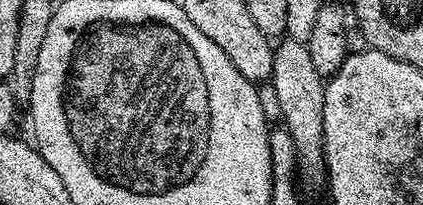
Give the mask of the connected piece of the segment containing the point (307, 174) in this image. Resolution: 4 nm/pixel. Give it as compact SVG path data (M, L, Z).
M285 38L274 47L271 83L282 111L280 123L288 129L295 142L296 175L302 185L305 183L309 188L317 188L321 184L322 187L327 180L323 146L323 98L326 81L311 62L308 44Z

